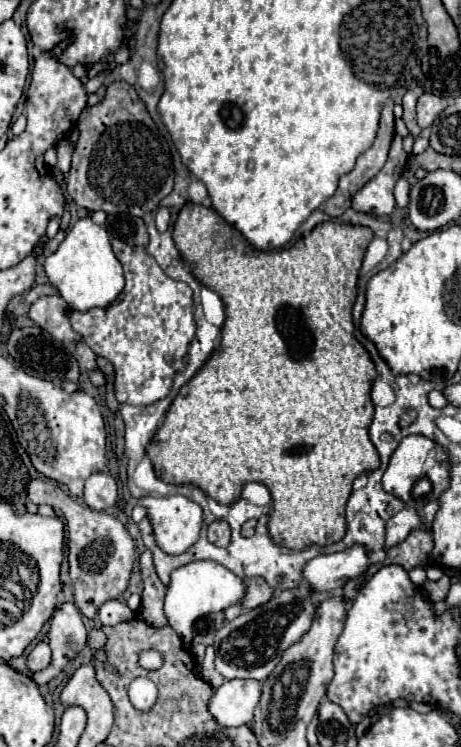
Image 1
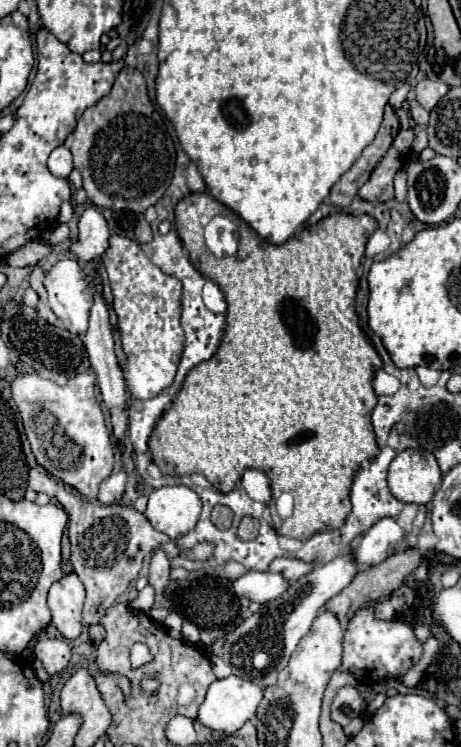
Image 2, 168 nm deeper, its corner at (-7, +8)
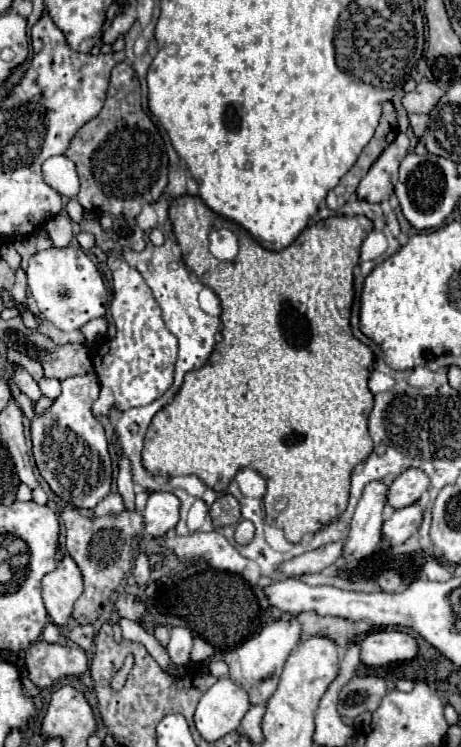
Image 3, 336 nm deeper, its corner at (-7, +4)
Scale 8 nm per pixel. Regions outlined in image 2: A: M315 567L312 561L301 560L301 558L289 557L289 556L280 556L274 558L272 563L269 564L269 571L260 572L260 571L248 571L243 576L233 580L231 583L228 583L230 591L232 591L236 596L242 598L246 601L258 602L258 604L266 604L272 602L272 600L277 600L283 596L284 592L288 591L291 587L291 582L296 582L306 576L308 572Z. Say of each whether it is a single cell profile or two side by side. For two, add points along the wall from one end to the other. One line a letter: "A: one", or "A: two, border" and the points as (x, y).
A: two, border (269, 571), (278, 571), (290, 583)

